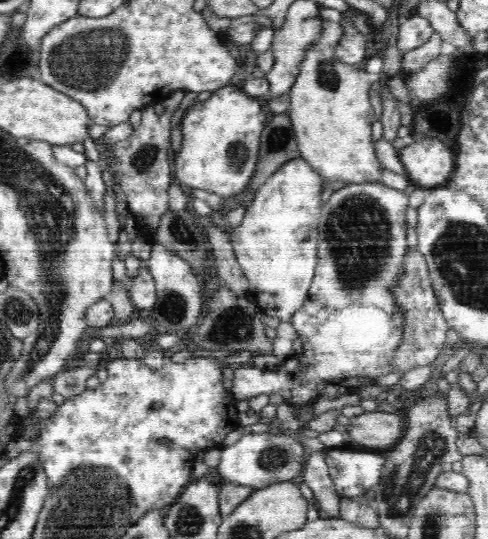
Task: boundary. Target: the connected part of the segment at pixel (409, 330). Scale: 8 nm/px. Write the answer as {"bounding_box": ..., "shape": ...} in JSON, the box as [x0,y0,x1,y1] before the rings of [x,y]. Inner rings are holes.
{"bounding_box":[391,249,448,373],"shape":[[[408,249],[404,255],[404,266],[406,266],[406,271],[400,277],[400,283],[392,287],[398,306],[404,310],[404,335],[402,335],[399,349],[396,349],[391,371],[406,373],[416,367],[432,364],[432,361],[442,355],[446,346],[448,322],[440,310],[425,257],[418,250]]]}

